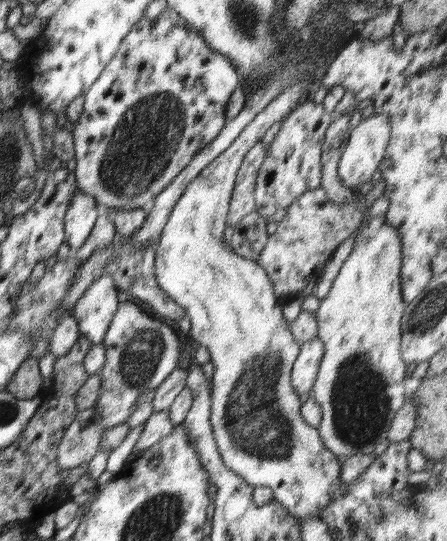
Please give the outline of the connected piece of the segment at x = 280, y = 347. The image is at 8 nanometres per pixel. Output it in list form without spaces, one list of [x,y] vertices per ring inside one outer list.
[[[309,69],[307,73],[296,78],[292,85],[289,85],[282,93],[279,93],[262,111],[255,115],[255,119],[246,125],[246,129],[234,139],[232,142],[212,163],[209,163],[196,177],[192,183],[184,190],[184,193],[177,199],[174,209],[163,227],[161,238],[155,245],[155,277],[158,285],[178,304],[185,308],[185,315],[191,321],[191,330],[189,335],[193,337],[196,346],[202,345],[206,347],[210,353],[215,372],[211,380],[211,416],[210,423],[213,429],[214,441],[221,455],[224,466],[228,470],[234,471],[239,477],[242,477],[246,484],[254,488],[266,486],[272,489],[273,500],[280,502],[282,508],[288,511],[290,516],[297,519],[310,519],[312,517],[320,517],[322,510],[330,504],[330,499],[338,484],[340,484],[341,461],[334,455],[323,443],[317,428],[304,423],[301,416],[300,396],[295,392],[291,384],[291,371],[293,363],[299,354],[301,343],[297,342],[289,328],[290,321],[282,316],[282,306],[278,305],[276,294],[270,278],[264,269],[258,266],[254,260],[246,259],[232,251],[232,248],[224,242],[224,229],[227,227],[227,213],[231,202],[231,195],[235,186],[235,179],[242,165],[244,156],[256,145],[258,141],[266,134],[266,131],[274,125],[274,123],[284,119],[298,104],[301,104],[306,99],[306,89],[310,87],[314,69]]]

